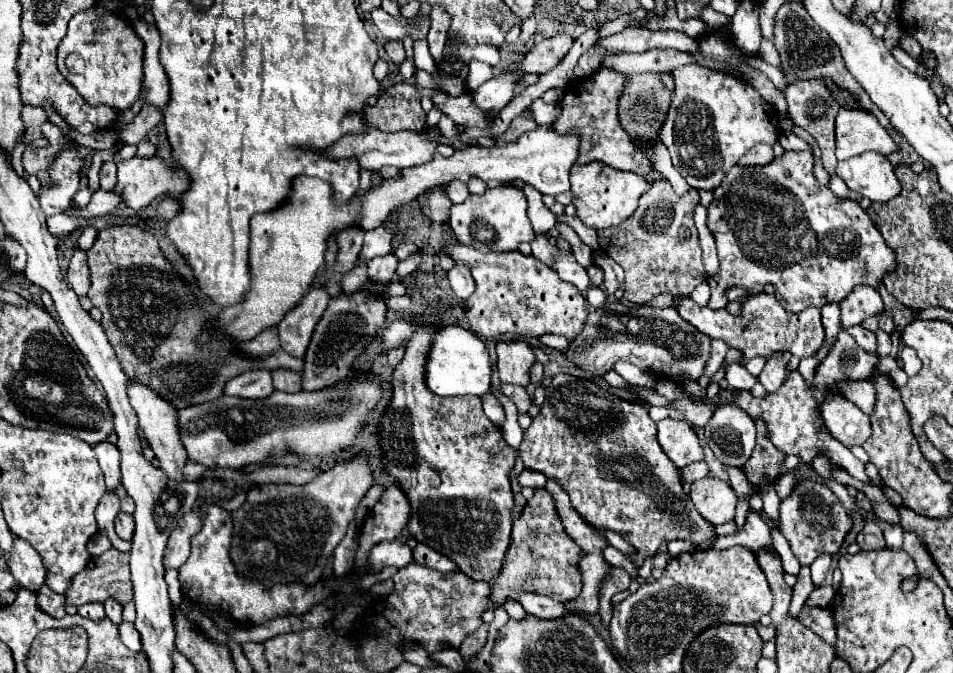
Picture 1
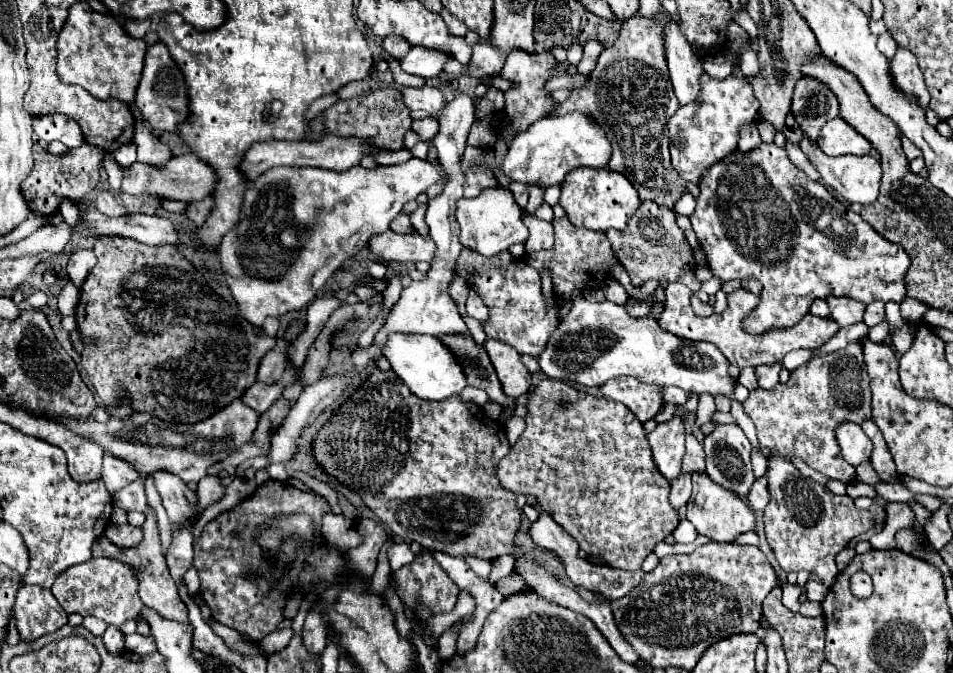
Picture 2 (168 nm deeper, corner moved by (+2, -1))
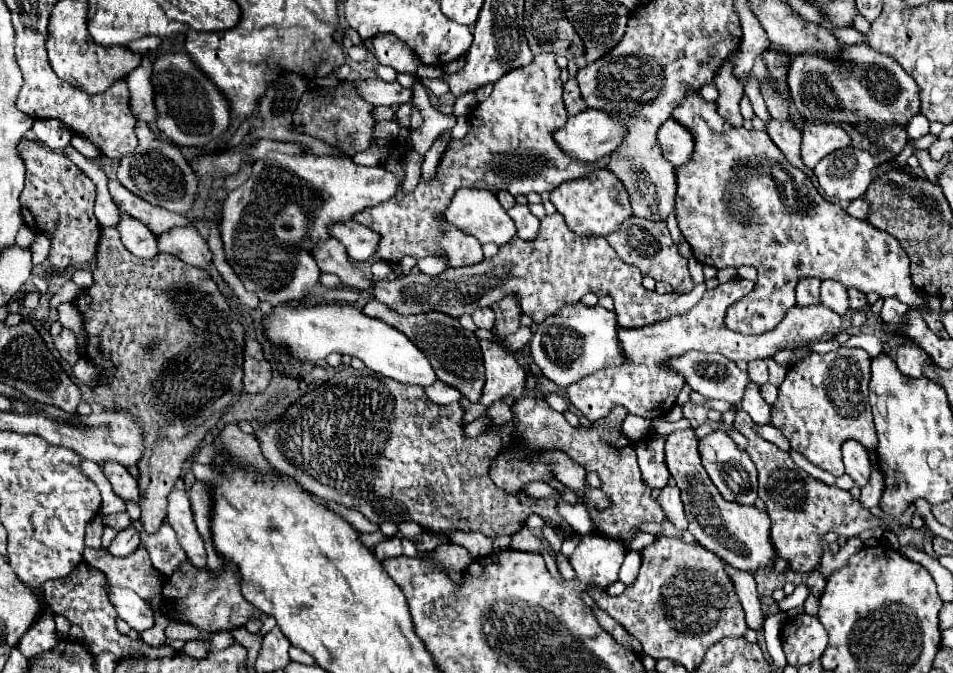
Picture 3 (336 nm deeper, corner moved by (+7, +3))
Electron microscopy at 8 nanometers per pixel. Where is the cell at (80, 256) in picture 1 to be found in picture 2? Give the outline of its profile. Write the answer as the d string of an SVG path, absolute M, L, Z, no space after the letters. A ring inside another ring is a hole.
M67 282L61 290L61 294L57 296L57 312L61 316L73 316L75 314L75 306L77 306L77 298L79 298L79 290L73 286L73 282Z

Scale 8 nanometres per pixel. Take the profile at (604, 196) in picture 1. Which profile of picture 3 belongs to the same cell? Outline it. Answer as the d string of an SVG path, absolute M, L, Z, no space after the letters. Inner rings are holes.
M598 168L586 178L560 184L560 188L550 192L550 202L566 218L570 230L578 236L608 236L616 232L620 224L632 214L624 184L608 168Z

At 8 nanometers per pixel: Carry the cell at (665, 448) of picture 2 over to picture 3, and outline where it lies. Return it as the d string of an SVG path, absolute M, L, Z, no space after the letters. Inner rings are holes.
M650 434L648 438L636 442L636 454L642 478L652 488L664 488L670 478L664 462L664 442L666 436L660 434Z

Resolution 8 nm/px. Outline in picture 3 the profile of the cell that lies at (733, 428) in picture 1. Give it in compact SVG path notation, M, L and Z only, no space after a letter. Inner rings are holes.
M714 430L712 434L704 436L700 440L698 450L700 450L702 466L706 468L710 480L714 482L714 486L720 490L720 494L726 500L740 502L740 504L754 504L754 500L758 496L758 472L756 472L756 466L752 464L748 454L736 446L736 442L728 436L728 432Z

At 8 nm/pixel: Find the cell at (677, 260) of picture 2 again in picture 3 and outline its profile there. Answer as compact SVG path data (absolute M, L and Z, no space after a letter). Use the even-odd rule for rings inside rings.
M630 216L622 222L622 226L606 236L608 244L616 250L616 254L626 262L636 268L644 276L652 276L654 280L664 280L668 282L678 294L688 294L694 288L694 282L688 272L688 262L678 254L678 248L674 246L666 222L652 222L646 218L636 218Z

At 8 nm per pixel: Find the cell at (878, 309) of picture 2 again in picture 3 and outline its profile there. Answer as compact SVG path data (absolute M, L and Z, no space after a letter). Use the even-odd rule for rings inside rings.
M850 288L848 290L848 296L850 296L850 308L854 312L864 312L868 308L868 300L866 300L866 294L856 290L856 288Z

